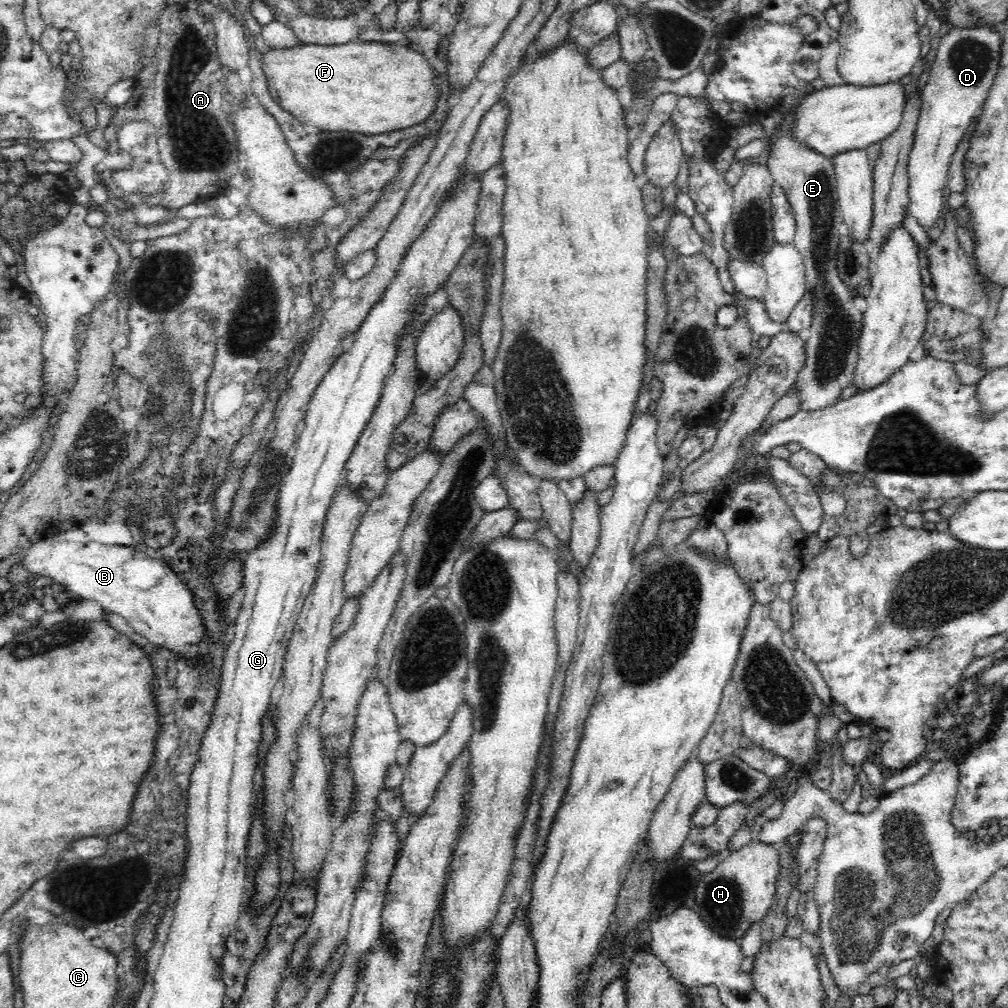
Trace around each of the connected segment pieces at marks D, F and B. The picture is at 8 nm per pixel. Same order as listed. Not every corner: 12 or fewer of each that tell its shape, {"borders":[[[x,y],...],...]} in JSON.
{"borders":[[[1001,30],[940,39],[907,164],[908,212],[945,215],[952,154],[987,99]],[[405,43],[266,49],[300,125],[386,134],[436,108]],[[72,527],[18,564],[196,657],[194,595],[144,547]]]}

